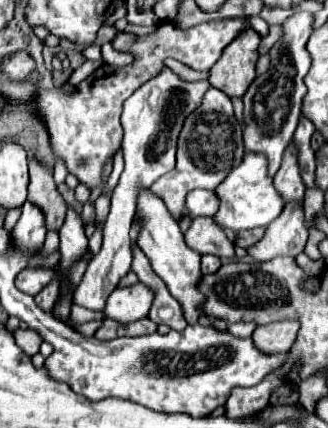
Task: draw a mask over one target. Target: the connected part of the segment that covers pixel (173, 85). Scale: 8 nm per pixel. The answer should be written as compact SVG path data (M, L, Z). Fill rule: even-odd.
M163 69L161 75L141 85L123 105L121 125L125 129L123 137L123 157L125 171L121 173L119 185L111 197L111 211L107 215L103 245L101 251L89 261L89 267L83 275L83 281L75 289L75 303L93 311L105 309L107 297L117 289L119 281L131 271L131 239L129 227L135 215L135 197L139 197L139 189L147 189L161 175L169 173L175 167L175 151L177 151L177 135L183 127L183 119L193 113L205 91L211 85L207 81L185 83L171 69Z

